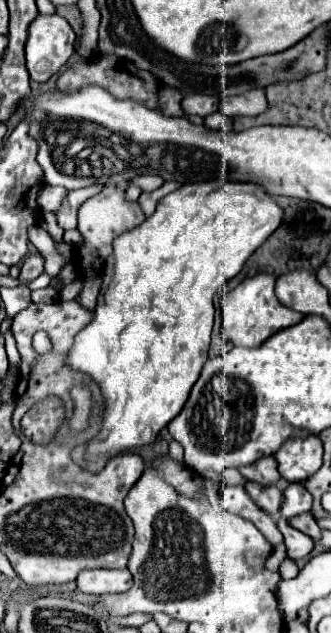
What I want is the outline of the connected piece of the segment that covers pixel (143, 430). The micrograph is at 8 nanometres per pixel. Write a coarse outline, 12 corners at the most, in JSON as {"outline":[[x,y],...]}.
{"outline":[[183,184],[113,240],[65,364],[103,394],[83,470],[155,442],[213,296],[281,224],[255,184]]}

